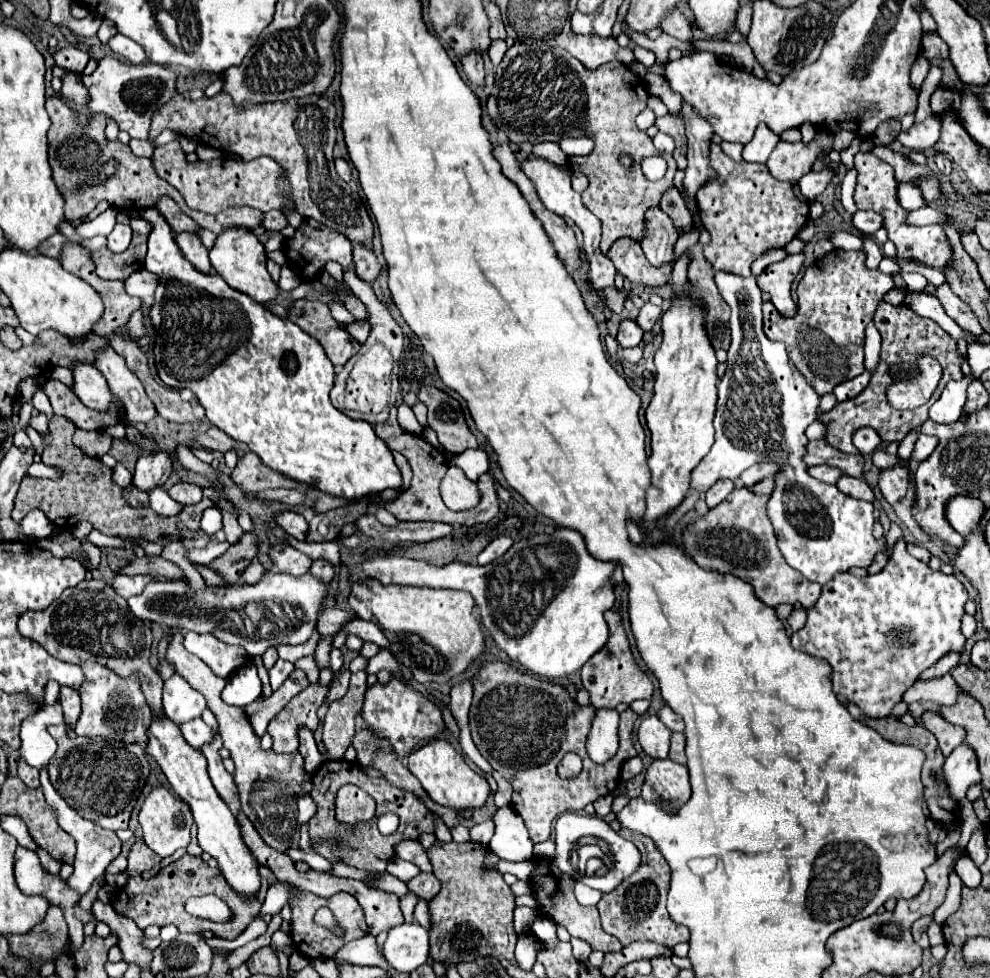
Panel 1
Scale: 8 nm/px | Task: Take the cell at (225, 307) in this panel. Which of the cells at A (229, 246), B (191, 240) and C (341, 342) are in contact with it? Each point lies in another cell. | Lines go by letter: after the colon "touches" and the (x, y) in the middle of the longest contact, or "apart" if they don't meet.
A: touches (239, 289)
B: touches (187, 258)
C: touches (313, 338)

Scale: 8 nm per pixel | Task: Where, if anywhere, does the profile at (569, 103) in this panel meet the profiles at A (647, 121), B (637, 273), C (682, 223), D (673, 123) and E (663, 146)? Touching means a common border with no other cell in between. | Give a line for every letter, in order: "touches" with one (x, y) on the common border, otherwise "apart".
A: touches (635, 122)
B: touches (620, 238)
C: touches (663, 195)
D: touches (675, 161)
E: touches (654, 146)

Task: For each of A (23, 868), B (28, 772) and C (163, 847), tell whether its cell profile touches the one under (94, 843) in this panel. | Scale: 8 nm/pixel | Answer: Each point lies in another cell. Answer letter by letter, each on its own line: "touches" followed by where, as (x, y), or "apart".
A: touches (73, 888)
B: touches (39, 779)
C: apart

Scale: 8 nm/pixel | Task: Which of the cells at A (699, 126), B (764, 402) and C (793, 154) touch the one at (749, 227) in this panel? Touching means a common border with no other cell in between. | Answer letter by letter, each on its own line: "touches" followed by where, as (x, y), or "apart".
A: touches (711, 168)
B: touches (733, 273)
C: touches (777, 178)

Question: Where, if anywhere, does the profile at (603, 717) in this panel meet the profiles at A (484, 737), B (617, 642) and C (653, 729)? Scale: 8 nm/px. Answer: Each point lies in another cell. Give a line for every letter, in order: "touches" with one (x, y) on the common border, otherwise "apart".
A: touches (587, 735)
B: touches (606, 707)
C: apart

